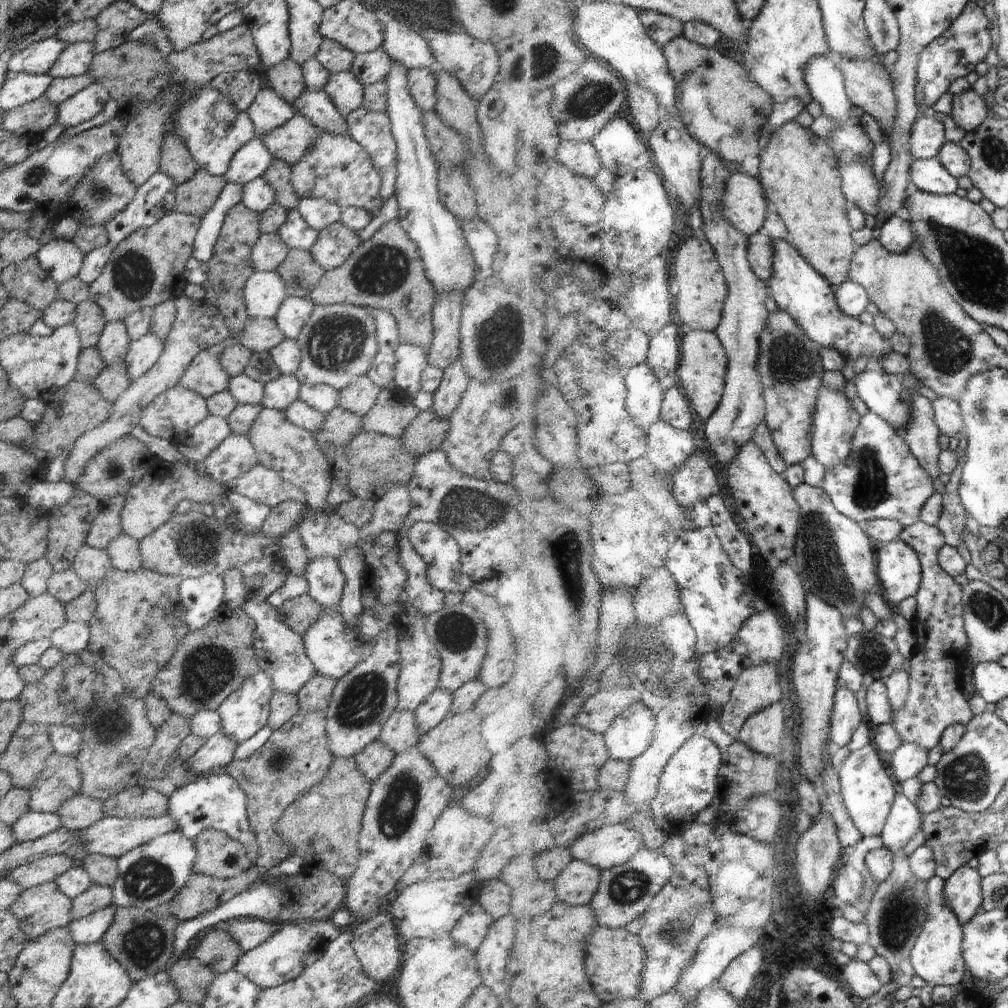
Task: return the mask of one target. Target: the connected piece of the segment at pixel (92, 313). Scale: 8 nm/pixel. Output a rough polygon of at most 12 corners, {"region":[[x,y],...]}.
{"region":[[90,299],[76,306],[73,322],[84,349],[96,347],[107,323]]}

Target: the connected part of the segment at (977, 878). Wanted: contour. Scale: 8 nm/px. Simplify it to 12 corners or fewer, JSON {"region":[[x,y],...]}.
{"region":[[962,866],[944,896],[963,925],[984,910],[984,876]]}

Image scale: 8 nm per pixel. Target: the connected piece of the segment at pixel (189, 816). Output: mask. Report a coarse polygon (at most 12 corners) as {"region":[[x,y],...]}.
{"region":[[225,772],[187,781],[168,797],[168,816],[193,840],[225,832],[256,863],[248,798]]}

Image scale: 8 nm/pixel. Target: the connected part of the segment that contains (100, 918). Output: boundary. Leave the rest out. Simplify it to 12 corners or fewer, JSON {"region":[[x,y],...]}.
{"region":[[111,905],[67,926],[75,944],[103,940],[114,920]]}

